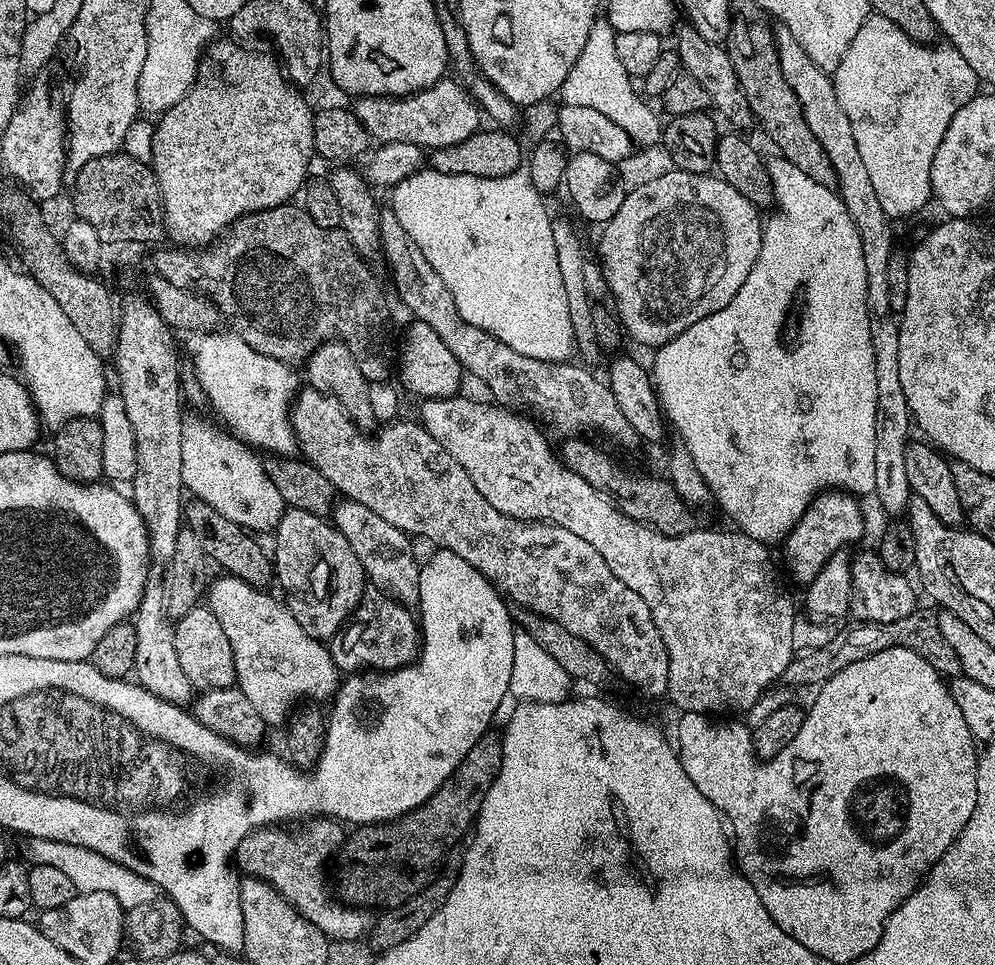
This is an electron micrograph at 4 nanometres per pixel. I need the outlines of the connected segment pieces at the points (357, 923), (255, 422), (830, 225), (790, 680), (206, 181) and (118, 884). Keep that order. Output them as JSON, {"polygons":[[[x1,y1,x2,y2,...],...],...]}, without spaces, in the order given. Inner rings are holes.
{"polygons":[[[328,818,309,824,312,825,309,828,302,829,301,832,283,832,285,829,280,826,257,828,256,831,250,833,246,838,242,838,242,842,238,846,234,857,235,867,237,869,240,867,244,871,243,875,245,877,261,880,268,884,299,916,304,916,311,924,318,926,318,930,322,930,322,934,327,936,329,941,363,941,374,927,373,913,367,908,345,906,336,898,328,900,330,884,329,881,328,884,324,881,324,863,328,859,329,863,339,853,346,839,346,832,343,832,345,829,339,823,333,822]],[[213,330,210,332,191,333,187,338,186,348,191,352,193,369,199,380,205,399,212,404,220,421,242,443,257,451,291,457,298,450,296,435,291,422,291,406,300,389,296,370,281,360,258,354,242,337,231,330]],[[776,154,773,157,772,168,770,164,770,183,776,213,769,220,767,217,763,221,758,258,754,262,754,266,750,266,750,274,746,274,746,282,742,282,738,294,734,294,734,298,730,298,730,302,726,302,726,306,722,306,722,310,702,318,702,322,694,322,694,326,690,326,690,330,682,330,682,334,678,334,678,338,674,338,663,344,661,348,655,349,656,361,650,364,650,372,654,377,660,400,664,402,672,400,671,427,672,424,676,427,676,432,680,435,677,437,686,446,686,450,690,450,690,458,694,458,694,466,698,466,698,474,702,474,702,478,706,480,706,486,710,486,713,501,717,505,720,503,720,508,729,521,736,517,736,508,748,508,748,512,760,512,760,508,768,508,768,500,776,500,776,496,772,496,772,492,776,492,776,484,772,484,772,480,788,480,788,484,792,484,792,488,796,488,796,484,800,484,800,496,804,496,806,507,810,506,812,500,820,494,816,488,808,488,808,484,812,484,812,480,816,480,816,484,820,484,820,480,840,480,840,489,844,489,847,484,868,484,868,494,874,493,874,414,878,406,878,378,874,378,874,349,870,347,870,318,864,305,864,299,866,298,866,262,862,262,862,242,858,242,858,230,854,226,846,206,829,185,814,182,809,176,802,174,802,170,798,170,798,166,787,163,781,155]],[[917,610,906,614,906,618,898,618,895,622,852,622,849,628,841,627,826,646,809,648,793,655,790,666,786,666,782,680,785,685,813,684,819,686,829,680,838,670,846,670,846,666,854,666,854,662,862,662,862,658,870,658,874,654,882,654,882,650,905,648,914,650,914,654,922,654,930,666,945,678,961,675,962,669,958,658,951,649,946,638,942,638,942,630,938,630,938,622,933,613]],[[213,39,204,50,204,56,200,60,200,73,196,76,196,82,192,89,181,98,174,107,159,117,160,125,152,136,152,160,150,167,155,172,160,183,160,199,164,210,164,226,167,235,172,236,171,243,186,248,203,248,213,240,224,235,233,224,242,216,250,212,261,212,267,208,277,208,280,204,287,204,293,199,292,195,299,193,309,179,308,167,314,161,314,108,304,101,305,94,299,87,292,83,285,75,281,61,275,55,267,56,264,52,255,52,252,48,243,48,243,43,235,39]],[[38,838,29,843,28,856,32,864,42,866,55,866,76,887,77,893,97,892,98,894,111,894,119,902,121,908,127,910,134,906,149,904,157,899,158,890,149,880,134,874,128,868,107,860,105,856,92,850,86,850,82,846,74,846,70,842,54,842,50,838]]]}

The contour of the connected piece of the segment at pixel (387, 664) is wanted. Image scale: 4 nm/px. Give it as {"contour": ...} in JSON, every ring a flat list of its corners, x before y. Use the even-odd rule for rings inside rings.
{"contour":[[388,598,385,601,385,604,377,606,376,613,365,622,360,637,349,648,340,634,327,641,328,653,332,655,337,669,348,674,357,670,393,670,405,668,407,664,415,661,422,643,417,619,407,607,396,600]]}

